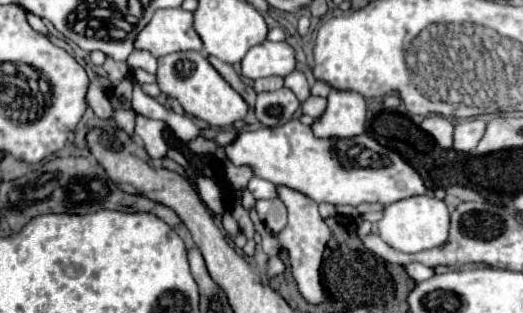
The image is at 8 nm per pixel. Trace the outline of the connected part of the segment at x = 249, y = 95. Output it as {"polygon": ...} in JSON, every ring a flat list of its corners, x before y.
{"polygon":[[209,57,209,63,221,73,221,77,245,99,245,103,253,109,253,105,255,105,255,91,235,73,235,69,231,67,231,65,227,65,227,63,223,63,223,61,219,61,217,57]]}

